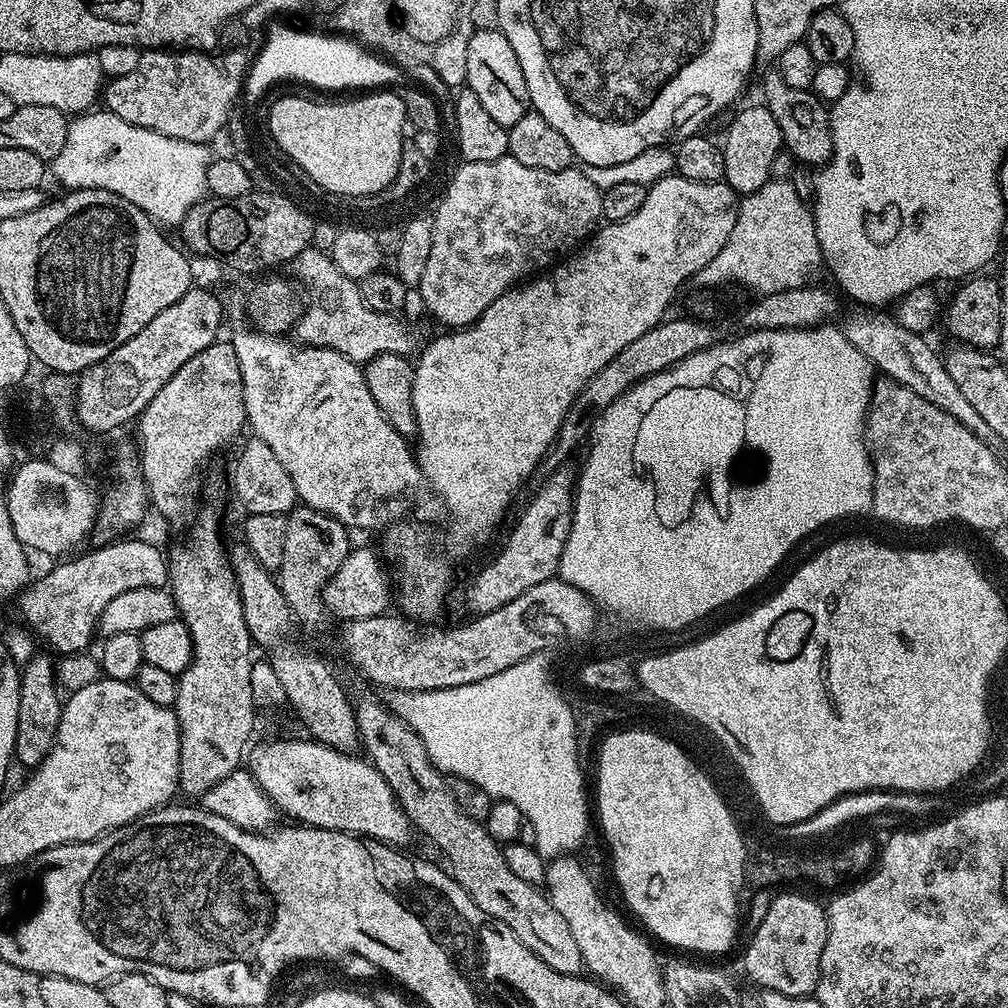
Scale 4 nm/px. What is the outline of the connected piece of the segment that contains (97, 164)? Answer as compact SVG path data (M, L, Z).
M89 110L83 114L77 115L75 119L68 125L68 133L66 134L66 142L62 145L62 150L50 162L50 172L56 175L56 180L64 185L67 189L74 188L97 188L98 190L110 190L114 194L118 194L122 198L126 198L130 202L134 202L134 206L138 206L142 211L151 216L153 220L159 222L161 225L172 224L178 226L186 218L193 206L199 204L201 200L205 199L206 193L209 191L208 187L208 165L212 163L214 156L213 153L208 153L210 150L208 144L195 144L194 142L182 142L178 138L166 138L162 134L158 134L154 130L146 130L134 126L130 122L122 122L122 118L118 118L107 110Z

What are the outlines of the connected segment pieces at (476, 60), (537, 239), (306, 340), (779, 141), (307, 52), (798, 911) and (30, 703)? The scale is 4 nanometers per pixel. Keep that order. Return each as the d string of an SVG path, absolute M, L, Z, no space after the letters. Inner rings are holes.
M480 26L468 38L466 50L466 86L474 94L478 94L478 102L486 109L486 114L494 118L504 128L512 128L518 118L522 118L530 110L528 91L526 90L526 74L522 74L522 66L518 66L518 54L514 54L514 46L506 42L506 34L495 27Z
M509 155L494 162L464 162L459 166L436 208L436 216L431 217L434 243L430 245L430 259L426 261L426 271L418 285L425 310L448 330L467 328L494 298L551 269L573 249L583 245L602 220L601 189L575 167L557 172L534 170L534 166L522 166L522 162Z
M310 246L291 261L291 268L291 275L302 288L304 283L303 291L306 293L304 312L294 329L295 339L299 343L309 348L329 348L361 366L378 358L378 354L389 352L412 358L421 351L419 330L410 321L403 320L403 315L378 314L370 310L366 302L362 302L359 283L346 278L346 274L334 266L327 251L319 252L316 246Z
M756 102L744 108L728 124L728 133L722 139L724 149L724 180L741 197L750 195L762 185L773 179L772 167L776 164L776 155L782 152L784 139L774 122L774 114Z
M288 26L274 27L268 34L258 56L254 56L245 77L245 101L258 102L274 85L286 80L302 82L324 90L354 90L362 86L384 88L394 86L402 76L393 61L357 44L356 41L335 34L304 32Z
M784 892L769 902L744 952L744 972L757 984L757 989L791 996L812 996L820 980L827 933L828 913L823 903L819 904L800 892Z
M33 655L23 665L20 673L20 701L18 702L18 734L16 735L17 765L34 770L44 761L46 754L54 746L54 738L58 734L58 722L62 718L61 689L57 681L57 665L48 656Z

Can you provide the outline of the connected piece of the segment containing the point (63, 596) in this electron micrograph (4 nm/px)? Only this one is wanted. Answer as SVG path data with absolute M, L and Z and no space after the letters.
M132 538L101 543L96 546L100 548L85 556L57 563L60 565L50 569L41 580L33 579L18 597L23 623L50 647L57 648L58 653L83 653L92 635L97 635L100 615L118 594L139 587L164 588L169 583L168 556L144 540L128 539Z

